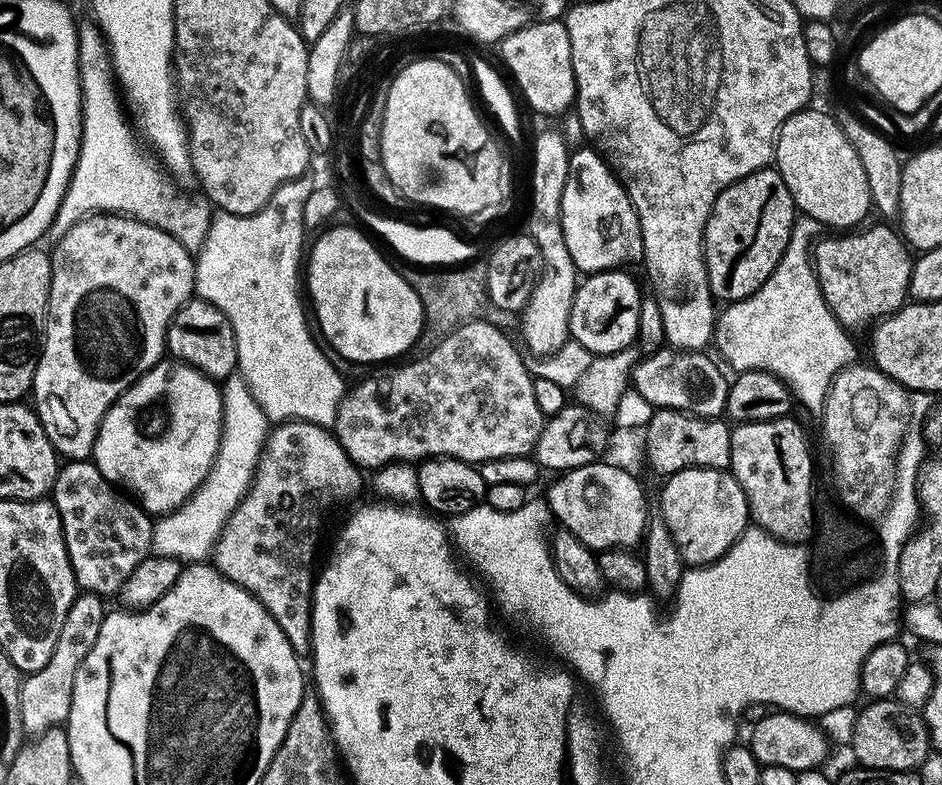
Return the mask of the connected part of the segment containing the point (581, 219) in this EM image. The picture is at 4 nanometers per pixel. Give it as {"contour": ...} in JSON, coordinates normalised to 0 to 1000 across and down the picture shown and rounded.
{"contour":[[[617,186],[606,195],[603,231],[597,242],[594,276],[601,318],[605,318],[613,348],[648,346],[671,339],[667,336],[678,338],[683,332],[684,315],[677,273],[662,236],[641,200],[627,186]]]}

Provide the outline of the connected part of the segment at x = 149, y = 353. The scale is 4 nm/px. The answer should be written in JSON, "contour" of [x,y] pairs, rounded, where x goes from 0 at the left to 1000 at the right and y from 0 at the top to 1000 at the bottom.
{"contour":[[[126,273],[93,274],[84,282],[76,292],[70,294],[65,306],[58,307],[54,317],[55,358],[51,376],[51,405],[47,415],[47,427],[42,439],[42,459],[38,462],[38,475],[32,501],[33,508],[38,508],[36,524],[42,531],[45,543],[58,568],[61,577],[72,586],[92,586],[97,582],[98,571],[102,566],[102,555],[106,552],[106,540],[117,522],[117,517],[130,503],[136,493],[151,476],[159,473],[163,465],[169,464],[176,454],[178,436],[178,417],[185,400],[199,382],[205,381],[208,366],[208,334],[205,322],[194,316],[193,308],[186,306],[180,297],[149,282],[141,275]]]}

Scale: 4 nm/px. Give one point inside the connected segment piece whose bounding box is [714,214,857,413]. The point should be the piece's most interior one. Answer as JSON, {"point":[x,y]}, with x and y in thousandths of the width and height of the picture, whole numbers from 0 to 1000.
{"point":[835,418]}

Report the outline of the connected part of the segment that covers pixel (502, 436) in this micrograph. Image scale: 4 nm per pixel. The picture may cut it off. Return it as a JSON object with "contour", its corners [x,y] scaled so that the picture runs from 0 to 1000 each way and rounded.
{"contour":[[[515,405],[497,408],[494,413],[488,413],[482,422],[476,427],[466,429],[463,438],[455,446],[451,454],[446,454],[443,459],[437,459],[434,464],[429,464],[426,469],[420,469],[417,474],[412,474],[409,479],[395,479],[392,484],[386,484],[383,489],[378,489],[368,496],[365,501],[365,508],[362,510],[357,529],[355,541],[355,554],[360,561],[361,567],[367,573],[367,578],[378,590],[378,595],[383,599],[402,599],[411,591],[423,591],[426,589],[449,589],[458,586],[464,581],[477,581],[483,586],[493,586],[496,591],[513,594],[519,586],[532,586],[538,581],[565,581],[569,573],[580,531],[575,522],[571,522],[571,512],[567,508],[567,492],[565,485],[567,480],[559,474],[555,465],[555,452],[553,445],[544,439],[544,433],[527,413],[521,413]]]}

